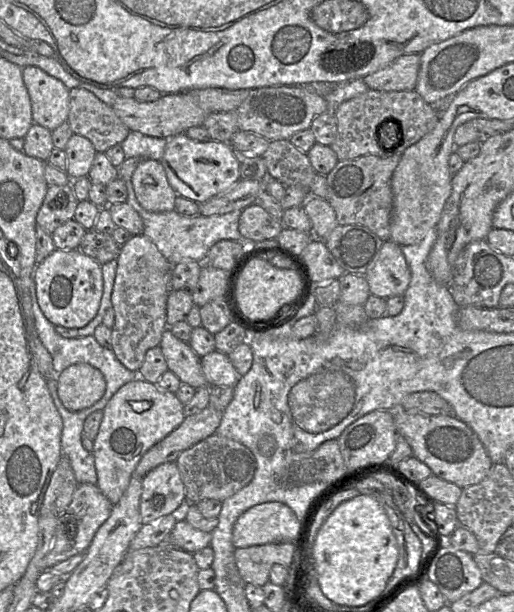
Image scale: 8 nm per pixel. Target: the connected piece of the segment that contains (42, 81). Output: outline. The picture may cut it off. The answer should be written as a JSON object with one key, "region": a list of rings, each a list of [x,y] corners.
{"region":[[[36,66],[23,67],[22,77],[31,100],[33,123],[53,131],[66,122],[70,89]]]}

